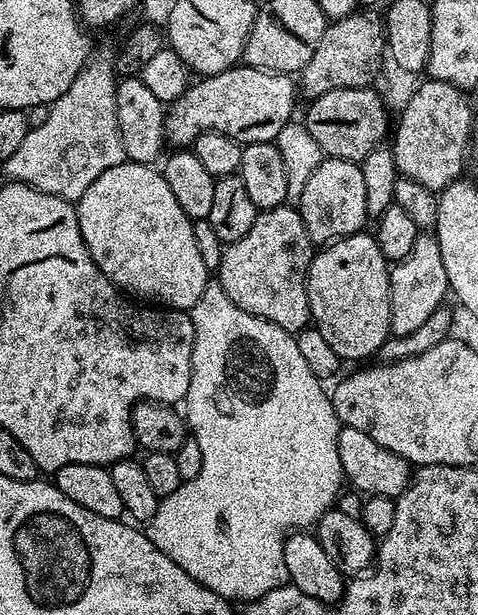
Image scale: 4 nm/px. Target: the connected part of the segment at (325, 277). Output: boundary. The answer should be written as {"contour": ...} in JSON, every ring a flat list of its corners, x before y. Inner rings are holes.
{"contour":[[359,233,325,244,313,256,306,274,308,305,313,326,328,340,339,360,366,359,377,356,380,345,390,338,390,268,377,238,373,234]]}

